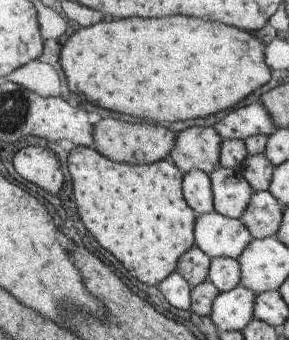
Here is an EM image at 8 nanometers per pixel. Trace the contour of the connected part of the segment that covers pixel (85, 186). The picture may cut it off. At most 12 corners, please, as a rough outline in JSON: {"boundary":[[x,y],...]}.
{"boundary":[[68,156],[87,231],[156,286],[195,245],[165,158]]}

